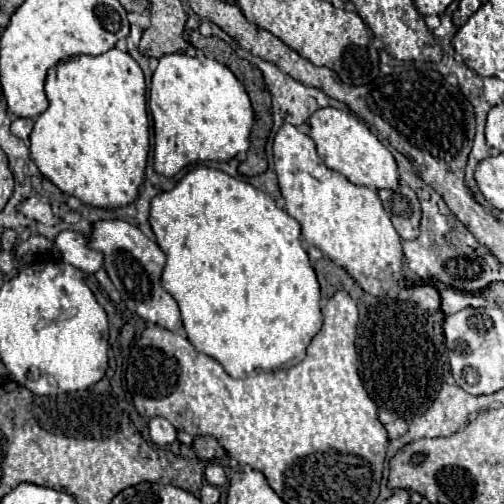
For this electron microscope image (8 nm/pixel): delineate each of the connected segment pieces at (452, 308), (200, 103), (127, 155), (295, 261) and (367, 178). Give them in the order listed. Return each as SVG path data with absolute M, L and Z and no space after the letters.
M445 288L441 292L441 310L443 314L455 314L467 306L473 308L483 308L487 302L479 296L479 294L471 294L471 292L461 292L461 290L453 290L453 288Z
M165 54L151 78L149 108L155 130L155 172L175 176L191 162L227 162L249 148L253 108L243 84L221 62L205 56Z
M111 48L101 56L75 56L49 68L45 78L45 94L49 108L35 120L31 140L31 158L41 174L45 174L61 192L99 208L127 206L137 198L139 184L145 176L149 154L149 118L145 102L145 80L139 64L119 48Z
M197 166L195 170L187 172L173 190L169 192L161 192L151 200L151 212L149 212L149 224L153 228L153 234L157 238L159 248L165 252L167 262L165 268L161 272L161 286L175 298L175 302L179 304L179 312L181 312L181 320L183 320L183 328L185 334L189 338L189 342L203 354L215 358L229 376L233 378L243 378L249 376L253 370L261 368L262 371L271 372L276 369L286 369L295 366L305 358L305 348L309 346L309 342L313 340L313 336L319 332L323 316L321 316L321 290L319 290L319 282L315 276L315 270L309 262L307 252L303 250L303 244L299 240L301 234L301 226L297 220L293 220L285 210L279 210L273 202L271 196L267 196L265 192L253 188L251 184L237 180L221 170L215 168L207 168L207 166Z
M319 108L309 118L309 136L317 146L319 158L331 168L341 172L349 182L357 186L367 186L371 190L397 188L399 172L393 154L379 142L379 138L353 114L337 108Z

